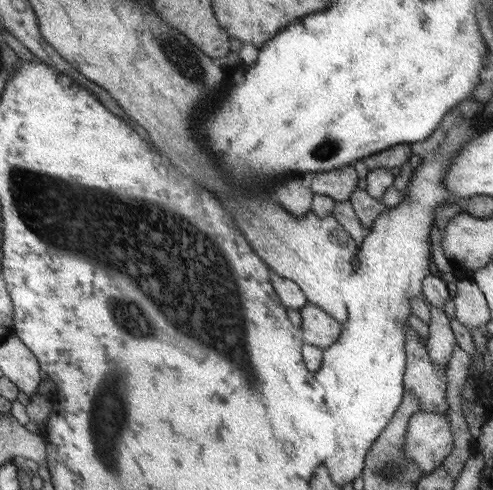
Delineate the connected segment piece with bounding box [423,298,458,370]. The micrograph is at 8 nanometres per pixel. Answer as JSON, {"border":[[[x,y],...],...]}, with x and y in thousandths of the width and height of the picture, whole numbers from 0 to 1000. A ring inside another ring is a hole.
{"border":[[[858,610],[876,645],[870,661],[870,690],[862,694],[866,718],[878,735],[878,743],[899,755],[913,743],[923,710],[929,706],[929,696],[901,631],[876,622],[868,610]]]}

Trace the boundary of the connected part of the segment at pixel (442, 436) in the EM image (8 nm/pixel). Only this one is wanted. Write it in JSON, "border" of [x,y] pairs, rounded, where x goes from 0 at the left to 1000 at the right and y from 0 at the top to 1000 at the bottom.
{"border":[[[850,839],[834,851],[819,927],[860,967],[892,953],[919,918],[923,900],[909,849]]]}

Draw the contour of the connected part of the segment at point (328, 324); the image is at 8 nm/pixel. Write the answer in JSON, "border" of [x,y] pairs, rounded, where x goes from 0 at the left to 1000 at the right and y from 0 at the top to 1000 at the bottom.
{"border":[[[623,616],[609,635],[615,698],[653,716],[671,710],[686,694],[696,665],[645,624]]]}

